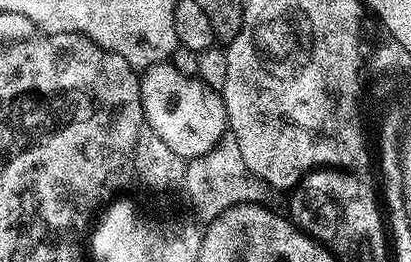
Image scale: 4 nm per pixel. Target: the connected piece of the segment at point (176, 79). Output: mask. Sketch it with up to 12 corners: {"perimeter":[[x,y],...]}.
{"perimeter":[[172,64],[140,77],[148,127],[176,155],[227,136],[226,105]]}

